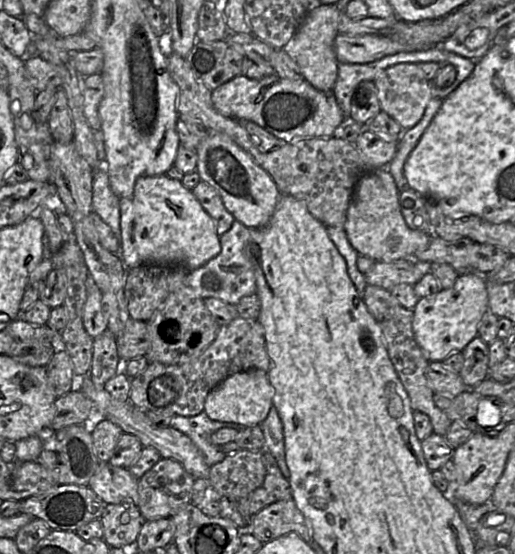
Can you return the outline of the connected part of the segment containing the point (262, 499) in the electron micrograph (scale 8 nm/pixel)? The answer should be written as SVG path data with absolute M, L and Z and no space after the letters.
M262 449L262 457L266 471L263 484L237 501L239 511L246 519L253 518L274 502L292 499L289 480L283 476L274 455Z

